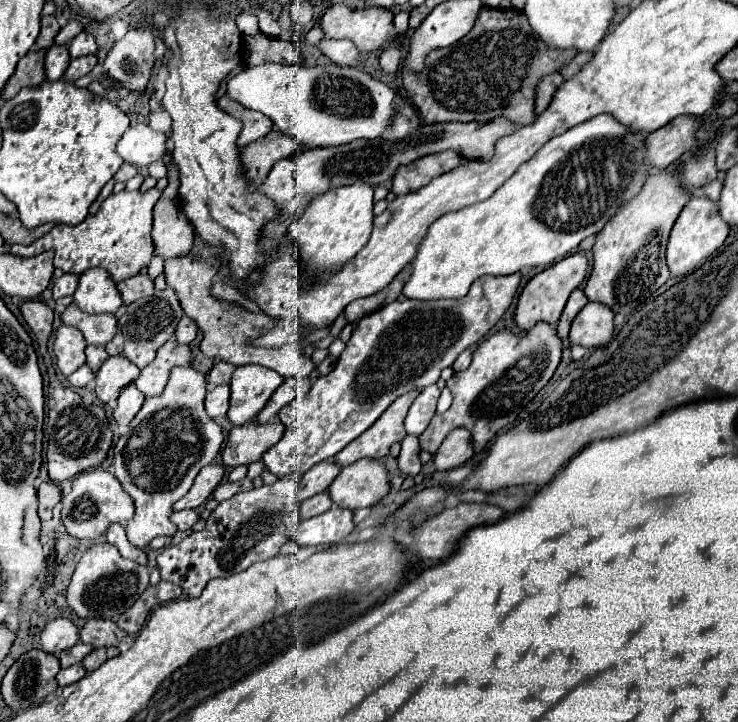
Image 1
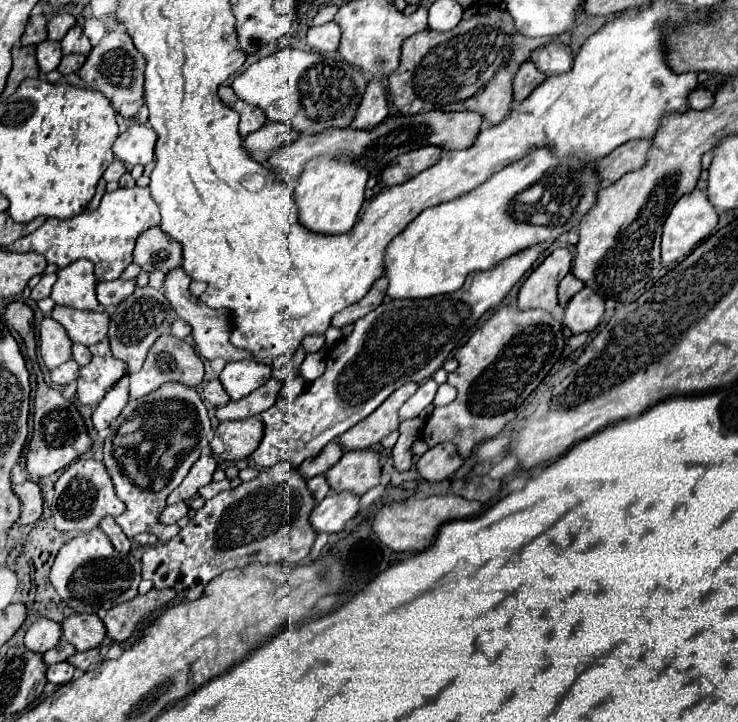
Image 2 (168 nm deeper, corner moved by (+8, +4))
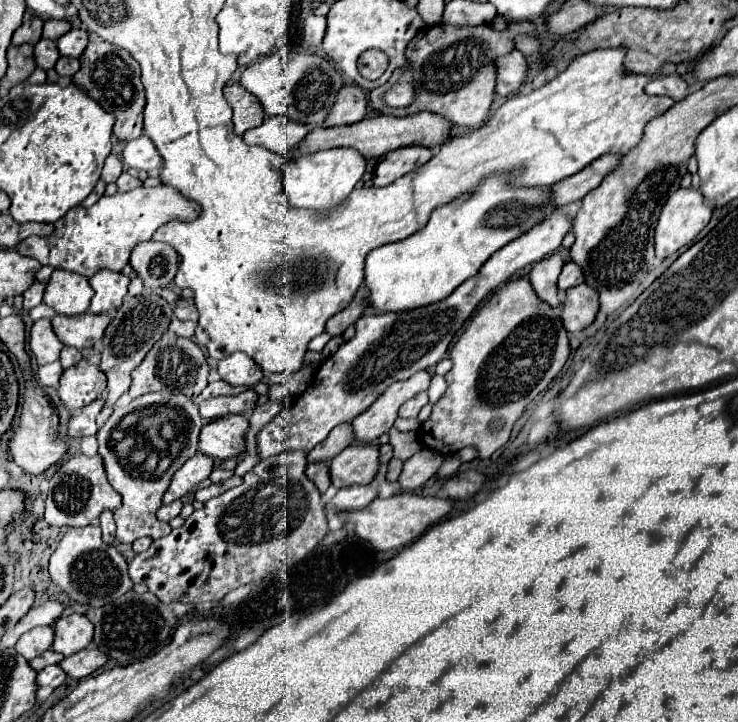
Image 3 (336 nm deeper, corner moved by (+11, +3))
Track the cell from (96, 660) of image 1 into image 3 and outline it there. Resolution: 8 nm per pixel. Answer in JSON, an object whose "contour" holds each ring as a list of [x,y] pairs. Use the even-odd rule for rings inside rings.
{"contour":[[[86,647],[70,657],[64,657],[58,665],[66,671],[66,675],[74,677],[74,679],[84,679],[88,675],[92,675],[96,669],[100,669],[106,663],[106,655],[96,649],[96,647]]]}

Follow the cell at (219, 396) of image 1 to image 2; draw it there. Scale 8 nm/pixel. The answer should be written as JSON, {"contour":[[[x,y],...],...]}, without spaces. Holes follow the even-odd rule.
{"contour":[[[213,380],[213,382],[205,384],[205,388],[203,388],[203,398],[205,398],[207,402],[211,402],[213,406],[223,406],[223,404],[227,404],[227,402],[231,400],[219,380]]]}

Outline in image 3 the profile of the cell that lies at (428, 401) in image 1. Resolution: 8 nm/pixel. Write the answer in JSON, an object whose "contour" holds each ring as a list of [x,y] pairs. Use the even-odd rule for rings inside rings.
{"contour":[[[422,391],[422,393],[418,393],[416,397],[408,399],[408,401],[400,407],[398,415],[400,415],[400,417],[418,417],[420,409],[422,409],[426,403],[428,403],[428,393]]]}

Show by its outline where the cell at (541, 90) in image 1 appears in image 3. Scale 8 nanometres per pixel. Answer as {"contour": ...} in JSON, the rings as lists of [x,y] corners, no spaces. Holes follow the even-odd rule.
{"contour":[[[520,51],[508,53],[508,57],[500,57],[498,63],[498,77],[496,77],[496,95],[508,97],[514,95],[526,81],[528,63]]]}

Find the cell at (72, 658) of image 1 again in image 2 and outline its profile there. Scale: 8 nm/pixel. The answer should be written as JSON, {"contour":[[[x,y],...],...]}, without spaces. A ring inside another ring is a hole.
{"contour":[[[63,638],[59,640],[59,644],[57,646],[53,646],[51,650],[47,650],[45,654],[43,654],[43,662],[47,664],[47,666],[51,666],[51,664],[57,664],[57,662],[65,662],[69,656],[73,656],[75,654],[75,648],[71,648],[71,644],[67,644]]]}

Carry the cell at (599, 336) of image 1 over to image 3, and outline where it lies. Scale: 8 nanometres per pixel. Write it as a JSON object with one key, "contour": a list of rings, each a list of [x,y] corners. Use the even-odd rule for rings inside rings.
{"contour":[[[586,283],[566,291],[566,301],[562,305],[562,323],[566,331],[576,333],[586,329],[598,313],[598,293]]]}

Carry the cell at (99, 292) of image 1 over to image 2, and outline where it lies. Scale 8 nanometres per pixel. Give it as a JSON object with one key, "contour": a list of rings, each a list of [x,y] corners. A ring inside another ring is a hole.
{"contour":[[[77,260],[57,272],[57,284],[53,286],[51,298],[55,304],[77,308],[77,310],[99,310],[95,298],[95,274],[89,260]]]}

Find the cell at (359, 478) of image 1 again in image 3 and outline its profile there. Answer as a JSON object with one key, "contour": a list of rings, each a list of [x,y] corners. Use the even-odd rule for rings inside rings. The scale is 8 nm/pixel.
{"contour":[[[354,443],[346,447],[330,463],[330,479],[334,487],[370,485],[380,467],[378,447],[368,443]]]}

